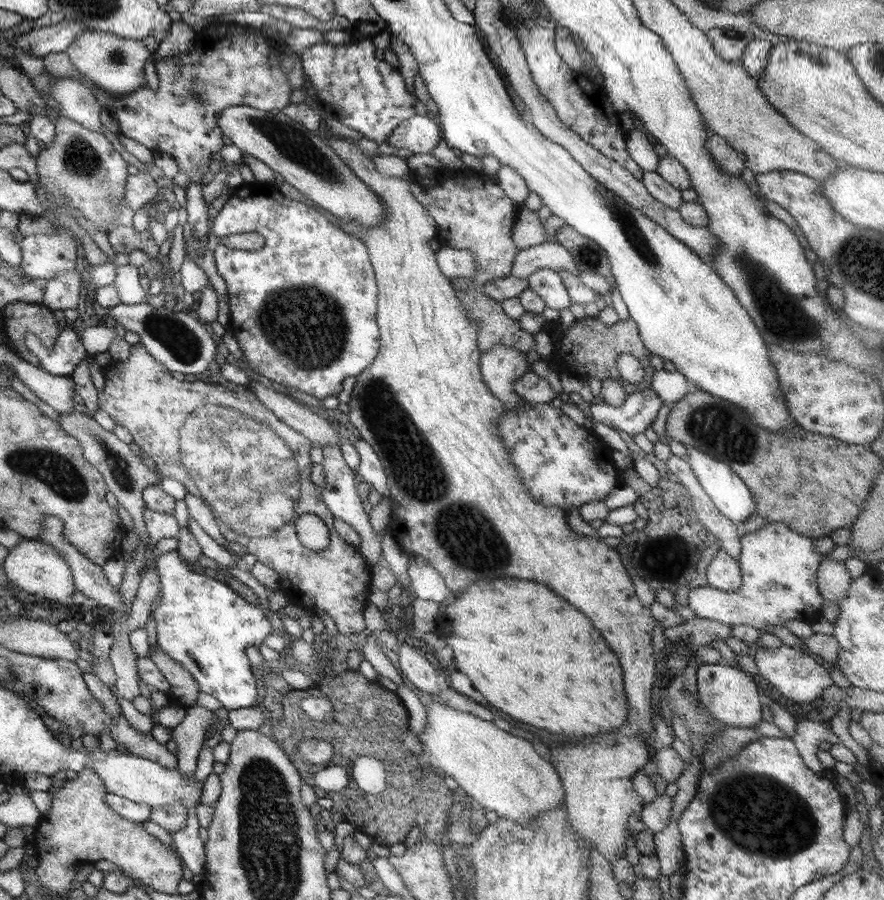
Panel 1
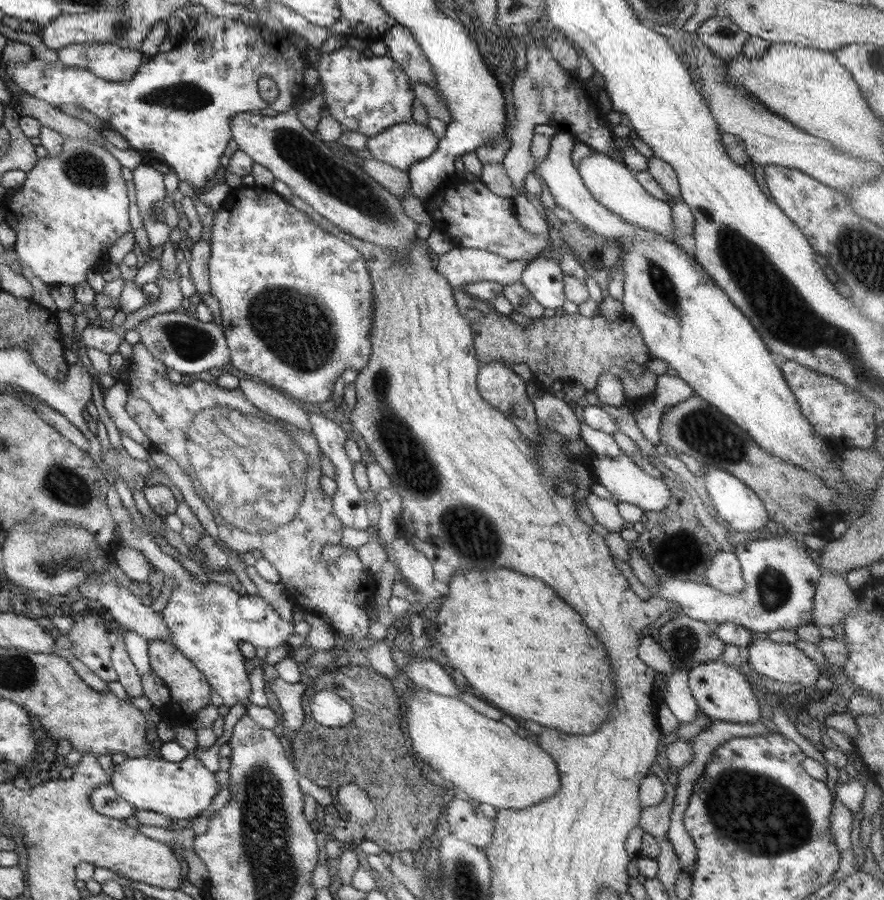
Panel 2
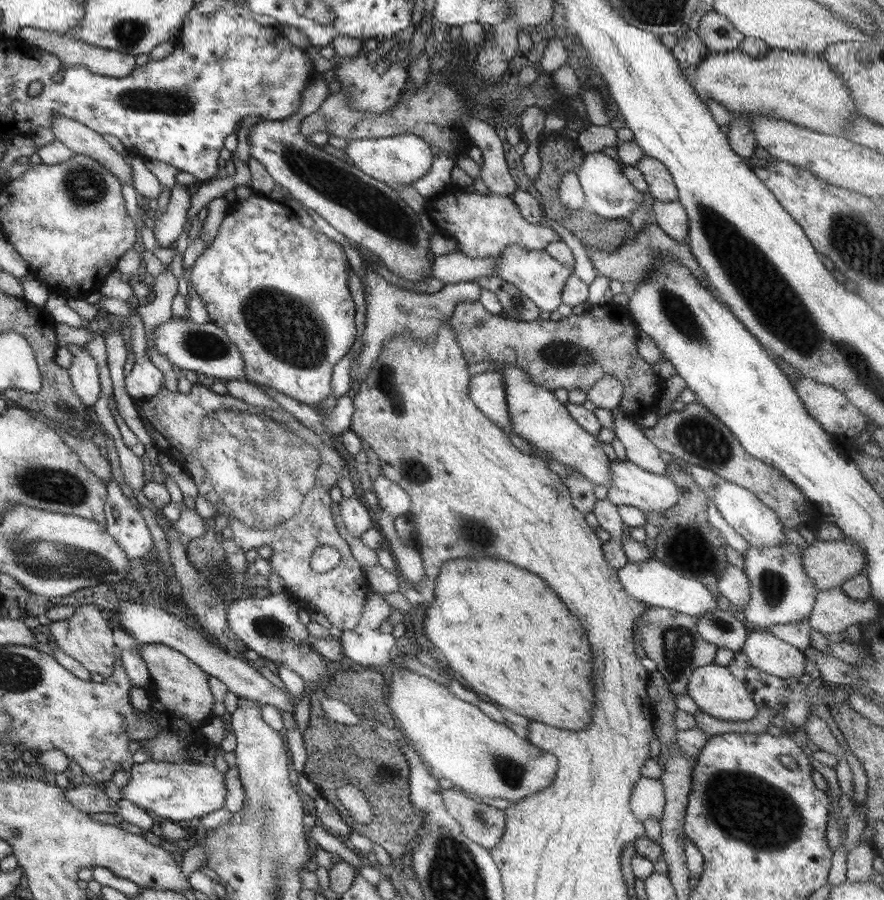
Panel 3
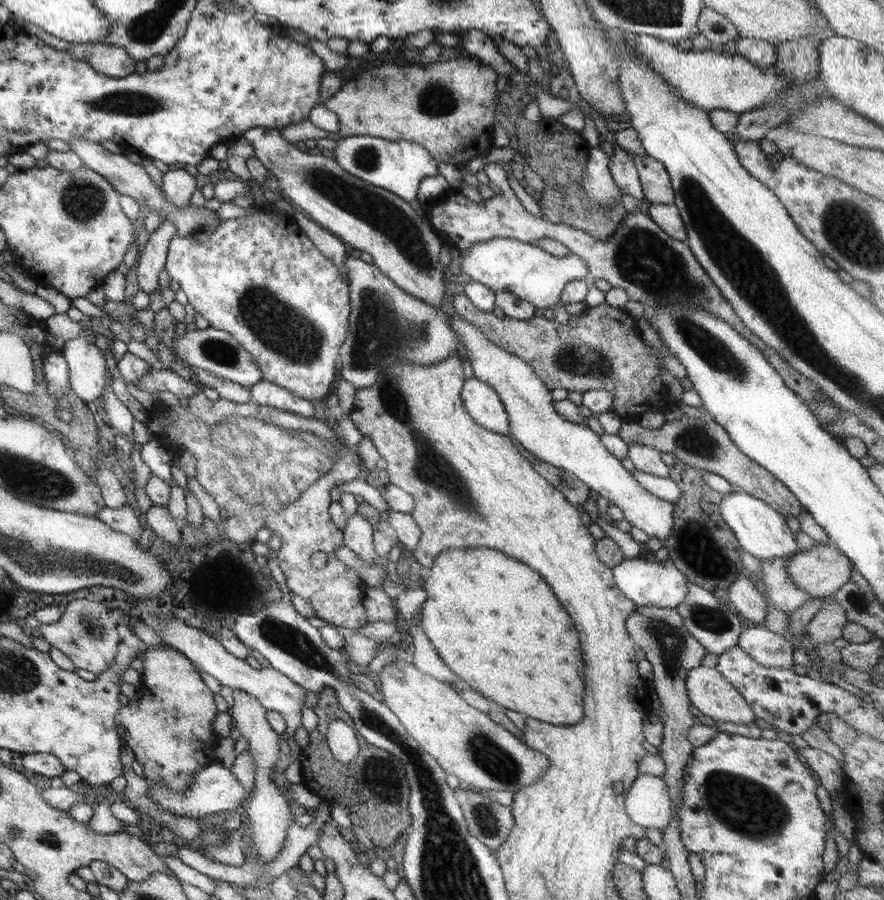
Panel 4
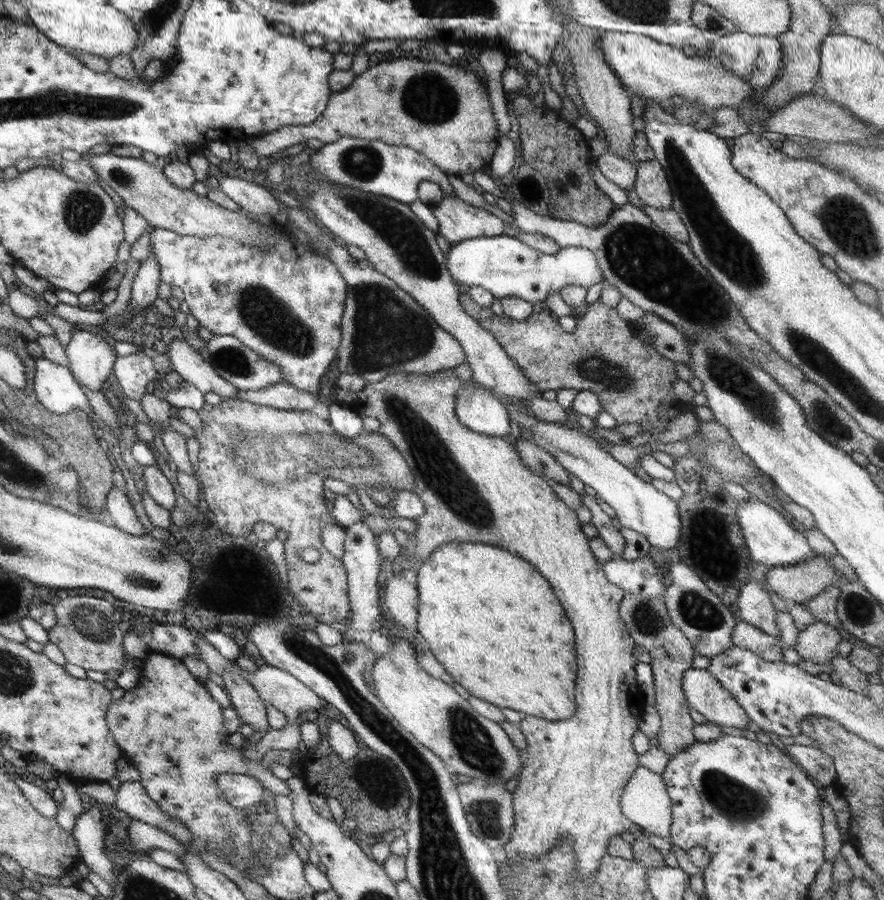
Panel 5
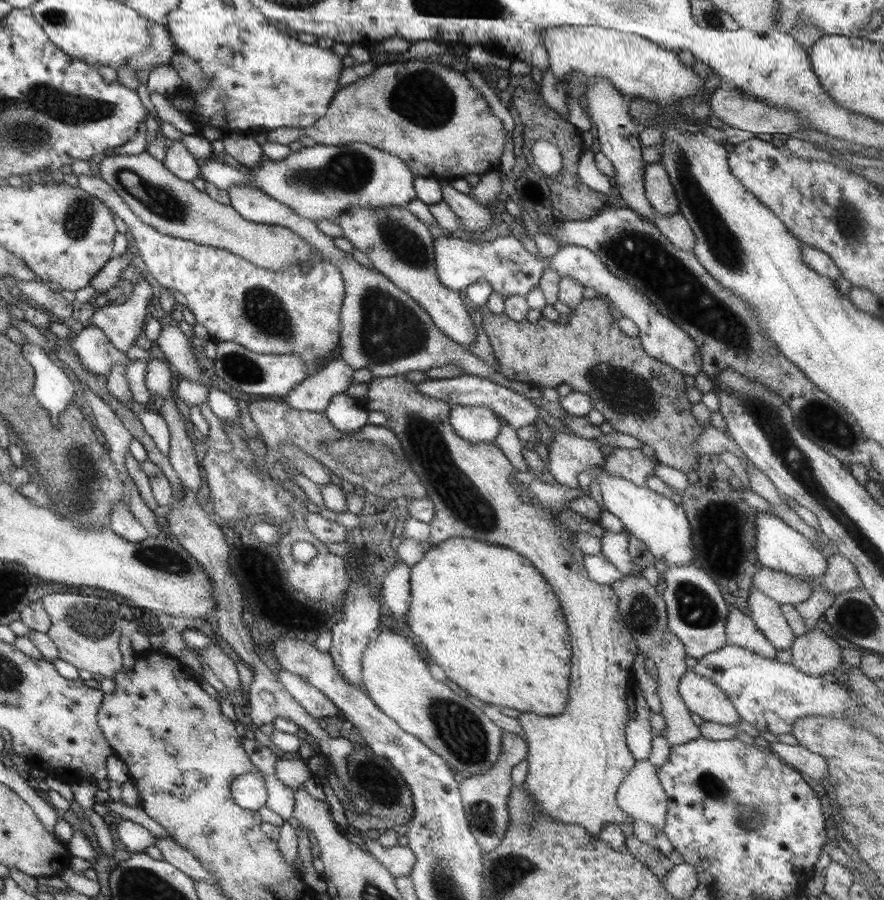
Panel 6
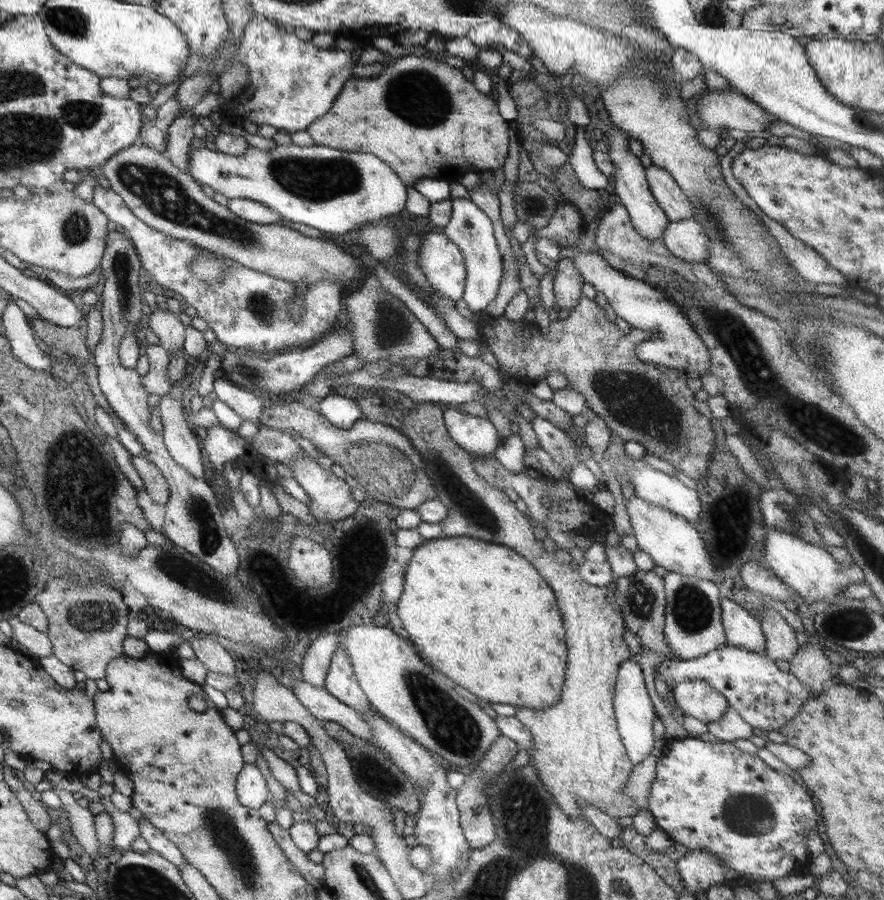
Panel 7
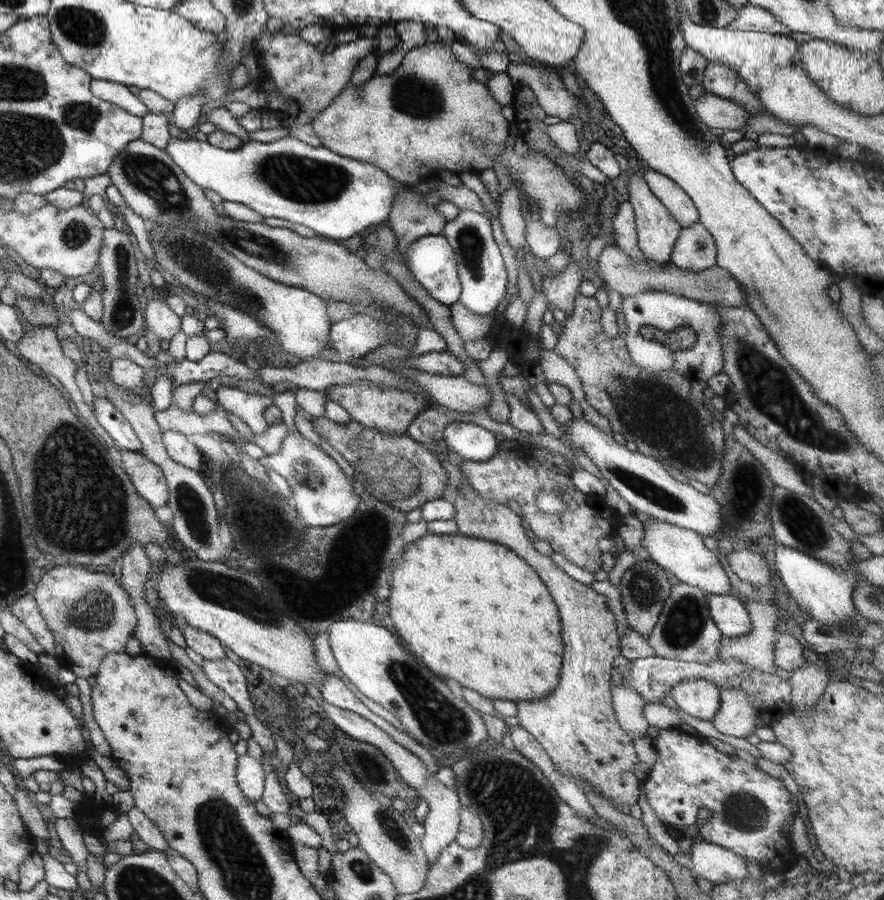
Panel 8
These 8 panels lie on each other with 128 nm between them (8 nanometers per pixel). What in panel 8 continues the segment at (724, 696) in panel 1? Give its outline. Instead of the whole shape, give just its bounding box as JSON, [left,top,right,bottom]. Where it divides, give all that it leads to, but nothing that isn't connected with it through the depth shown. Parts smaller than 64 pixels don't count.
[670,680,719,721]

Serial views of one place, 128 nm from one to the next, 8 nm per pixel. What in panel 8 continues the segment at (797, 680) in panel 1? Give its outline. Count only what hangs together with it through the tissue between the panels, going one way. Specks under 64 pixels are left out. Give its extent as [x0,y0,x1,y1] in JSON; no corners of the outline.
[706,595,751,638]

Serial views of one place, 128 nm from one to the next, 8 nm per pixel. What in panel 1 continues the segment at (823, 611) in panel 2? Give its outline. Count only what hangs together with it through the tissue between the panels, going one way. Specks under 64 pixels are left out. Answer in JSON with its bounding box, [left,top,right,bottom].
[816,559,850,604]

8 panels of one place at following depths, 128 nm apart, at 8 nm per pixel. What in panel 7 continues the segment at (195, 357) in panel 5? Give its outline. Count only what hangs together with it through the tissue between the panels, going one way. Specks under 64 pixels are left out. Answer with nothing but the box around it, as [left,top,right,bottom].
[148,305,185,353]

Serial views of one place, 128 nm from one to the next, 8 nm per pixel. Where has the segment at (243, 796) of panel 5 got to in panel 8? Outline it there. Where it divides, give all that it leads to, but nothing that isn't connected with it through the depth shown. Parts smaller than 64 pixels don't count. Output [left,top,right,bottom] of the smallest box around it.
[235,754,264,803]

